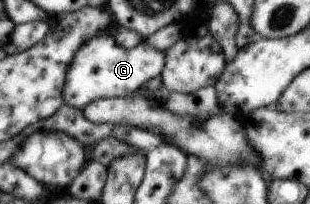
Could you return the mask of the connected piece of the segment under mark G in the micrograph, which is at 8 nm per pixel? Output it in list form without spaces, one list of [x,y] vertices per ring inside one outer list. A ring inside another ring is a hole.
[[[112,31],[108,35],[96,34],[94,38],[88,38],[87,42],[79,47],[75,57],[72,58],[71,65],[68,66],[62,91],[63,102],[81,110],[87,103],[96,101],[98,98],[132,94],[152,78],[158,78],[164,65],[166,65],[165,50],[157,50],[144,41],[132,49],[122,49],[116,45]]]

